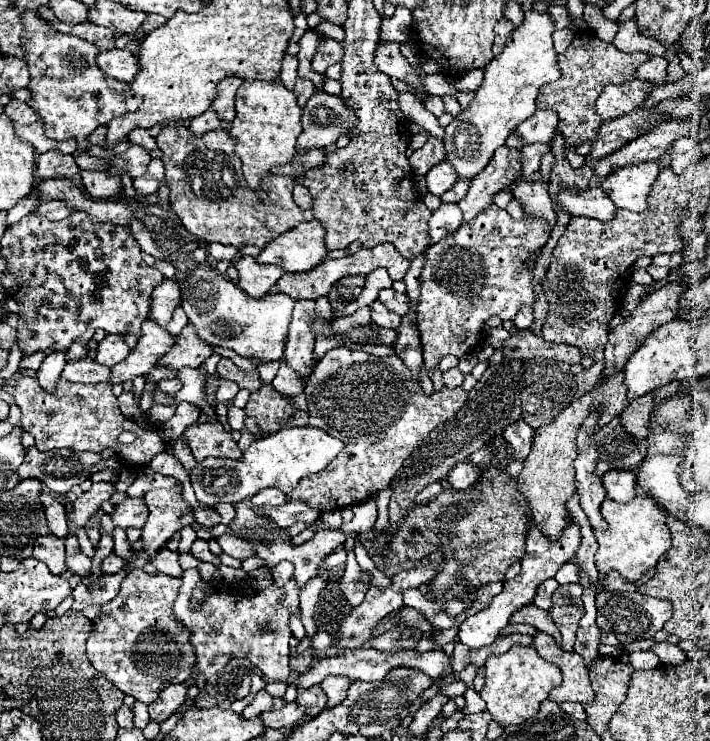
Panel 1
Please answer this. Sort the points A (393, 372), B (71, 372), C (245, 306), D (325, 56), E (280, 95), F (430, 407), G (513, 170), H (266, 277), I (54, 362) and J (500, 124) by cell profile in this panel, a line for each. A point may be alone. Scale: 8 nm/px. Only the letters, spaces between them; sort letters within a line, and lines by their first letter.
A F
B
C
D
E
G
H
I
J

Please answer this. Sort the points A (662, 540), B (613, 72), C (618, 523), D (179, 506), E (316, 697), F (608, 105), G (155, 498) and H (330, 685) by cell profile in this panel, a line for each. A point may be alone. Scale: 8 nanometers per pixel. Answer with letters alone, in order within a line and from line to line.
A C
B
D G
E
F
H

